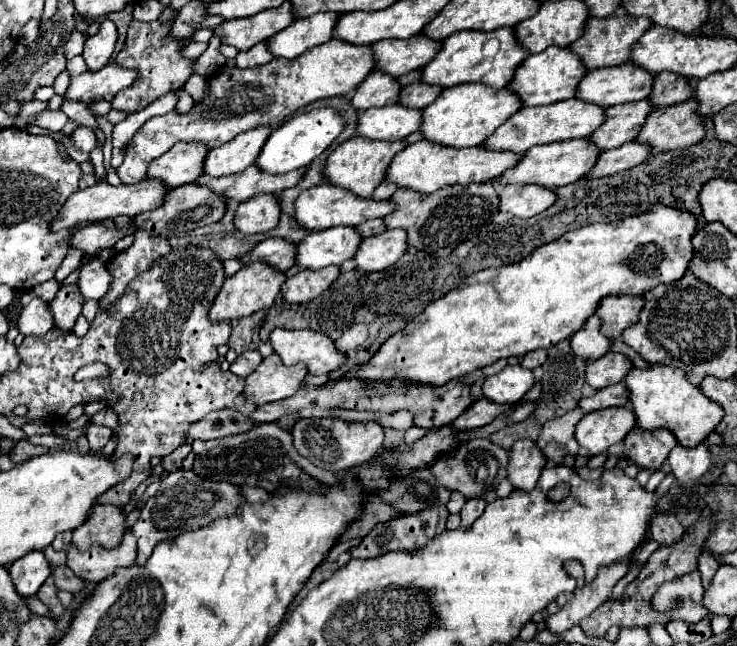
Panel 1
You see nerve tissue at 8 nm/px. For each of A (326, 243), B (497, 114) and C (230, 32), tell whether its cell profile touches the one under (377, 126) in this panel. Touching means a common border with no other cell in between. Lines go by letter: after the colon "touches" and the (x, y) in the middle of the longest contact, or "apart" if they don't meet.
A: apart
B: touches (421, 120)
C: apart

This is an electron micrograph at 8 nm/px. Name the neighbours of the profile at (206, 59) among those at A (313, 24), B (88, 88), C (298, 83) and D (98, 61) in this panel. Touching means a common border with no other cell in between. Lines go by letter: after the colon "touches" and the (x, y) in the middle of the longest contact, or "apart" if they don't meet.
A: apart
B: apart
C: touches (216, 70)
D: apart

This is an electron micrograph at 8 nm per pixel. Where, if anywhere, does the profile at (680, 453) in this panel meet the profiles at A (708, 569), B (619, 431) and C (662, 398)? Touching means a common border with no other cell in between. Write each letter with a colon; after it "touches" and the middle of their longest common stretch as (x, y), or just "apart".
A: apart
B: apart
C: touches (690, 447)

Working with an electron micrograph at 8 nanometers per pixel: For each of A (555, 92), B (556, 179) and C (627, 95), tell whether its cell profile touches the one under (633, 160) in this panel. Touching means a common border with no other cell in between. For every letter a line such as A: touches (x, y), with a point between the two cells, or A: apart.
A: apart
B: touches (594, 165)
C: apart

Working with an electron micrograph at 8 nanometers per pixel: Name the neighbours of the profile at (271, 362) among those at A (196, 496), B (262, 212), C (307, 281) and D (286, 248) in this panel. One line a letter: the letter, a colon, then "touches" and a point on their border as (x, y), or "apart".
A: apart
B: apart
C: apart
D: apart

